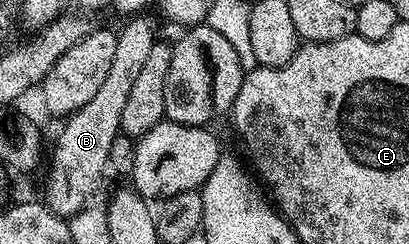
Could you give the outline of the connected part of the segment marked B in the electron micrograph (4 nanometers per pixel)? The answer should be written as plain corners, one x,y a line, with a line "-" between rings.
136,16
125,22
128,23
116,34
114,61
110,63
110,72
106,72
106,80
102,80
97,94
82,104
82,108
67,115
65,122
68,123
61,128
60,135
56,138
56,147
52,150
52,167
48,170
48,183
44,186
42,202
53,214
65,220
85,209
87,202
84,201
91,196
100,177
106,174
111,144
120,129
126,96
130,94
130,88
134,86
142,64
146,64
146,59
150,56
154,35
147,20
144,16

